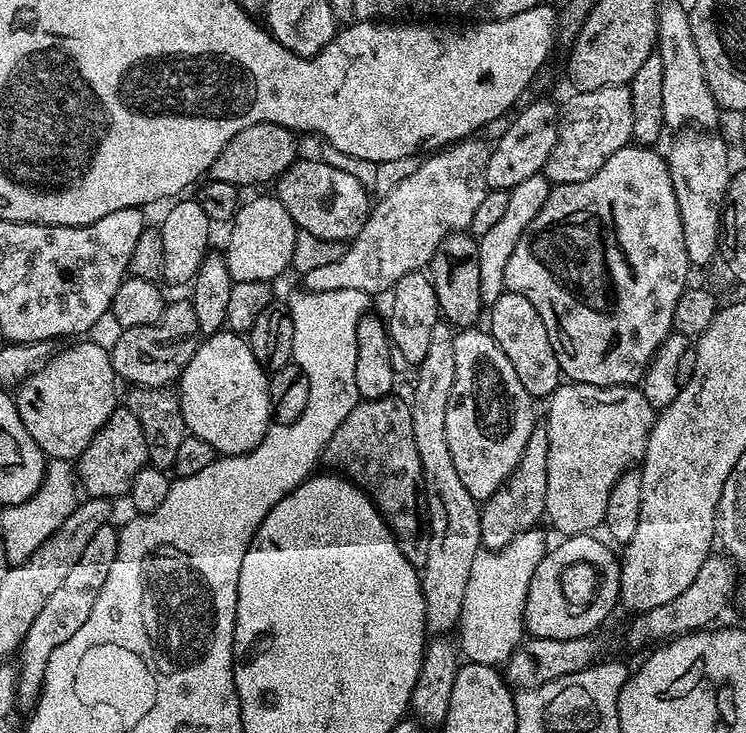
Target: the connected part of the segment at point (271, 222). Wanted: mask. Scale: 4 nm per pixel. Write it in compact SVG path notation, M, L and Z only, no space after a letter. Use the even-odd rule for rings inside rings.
M275 195L258 196L250 201L247 199L233 216L228 230L230 234L224 257L234 282L272 282L285 269L289 269L298 229Z

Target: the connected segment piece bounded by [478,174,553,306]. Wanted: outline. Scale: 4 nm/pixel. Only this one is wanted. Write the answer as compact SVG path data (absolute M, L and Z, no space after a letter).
M541 174L534 178L526 178L526 182L518 182L518 186L507 189L510 203L506 205L506 211L502 214L502 219L491 228L486 230L486 234L479 237L480 246L480 293L485 306L492 305L499 296L506 291L506 262L510 262L510 254L514 254L514 246L518 246L518 238L538 218L538 210L546 206L546 198L552 193L553 185L547 176Z

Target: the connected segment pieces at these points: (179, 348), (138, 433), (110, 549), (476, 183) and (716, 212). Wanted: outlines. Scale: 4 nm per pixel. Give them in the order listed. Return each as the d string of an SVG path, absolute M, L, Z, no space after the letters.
M187 299L176 300L167 305L158 318L158 322L150 322L150 326L134 326L123 329L119 333L116 345L111 345L110 355L117 377L125 380L125 385L138 388L163 388L179 381L184 368L196 352L198 336L198 318L194 318L194 310Z
M118 406L114 414L94 434L90 446L80 459L75 461L74 472L78 477L78 484L81 489L85 488L88 496L116 496L127 497L132 490L132 483L138 474L148 464L146 454L146 438L142 438L142 426L138 426L138 418L126 406Z
M106 523L94 533L94 538L90 538L82 558L78 558L70 574L62 581L62 586L58 586L57 592L46 601L46 606L42 606L38 618L34 618L34 626L26 630L26 638L18 649L20 682L16 689L16 703L21 713L31 713L36 707L50 654L54 654L54 650L58 650L58 646L62 646L62 642L70 639L85 624L86 618L90 618L90 610L94 610L94 602L98 602L102 586L106 586L106 577L110 574L110 566L114 566L120 541L119 531L112 527L111 523Z
M480 138L461 140L425 157L425 161L422 160L408 178L392 188L386 196L375 201L369 209L362 230L345 247L338 260L310 270L302 276L303 287L314 293L348 289L362 290L369 296L375 296L382 292L387 293L404 274L425 269L431 263L435 250L441 245L442 238L451 232L463 231L471 225L479 203L490 190L485 174L491 147L488 142L476 139Z
M688 126L683 130L675 133L676 141L669 146L668 152L666 151L666 159L668 162L668 170L670 172L670 182L674 184L674 194L678 198L678 214L682 218L682 238L686 238L686 250L688 251L688 263L695 266L696 264L700 268L704 268L711 262L715 256L718 256L718 249L722 244L722 217L724 215L724 192L728 188L728 182L730 179L730 171L728 172L728 144L720 136L715 136L715 131L701 130L696 126Z

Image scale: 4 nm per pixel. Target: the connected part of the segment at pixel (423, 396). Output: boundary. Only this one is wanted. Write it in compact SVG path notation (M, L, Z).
M437 321L426 346L426 355L416 366L418 374L408 400L414 422L414 444L422 464L430 547L426 566L420 573L424 601L430 604L432 622L450 622L457 616L456 612L461 612L458 606L465 601L471 567L482 548L480 506L463 485L446 439L446 409L454 384L454 336L450 324Z

